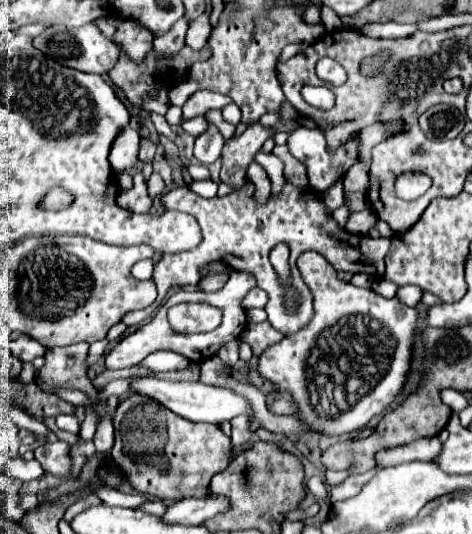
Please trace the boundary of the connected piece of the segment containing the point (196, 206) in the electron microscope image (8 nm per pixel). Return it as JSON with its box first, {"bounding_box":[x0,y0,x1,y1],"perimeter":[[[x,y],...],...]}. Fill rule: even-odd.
{"bounding_box":[124,183,390,335],"perimeter":[[[246,183],[238,193],[226,195],[226,197],[203,198],[190,190],[186,186],[176,187],[160,197],[164,209],[178,209],[190,213],[198,225],[202,227],[202,241],[200,245],[186,249],[186,251],[176,251],[176,253],[162,253],[158,263],[154,265],[154,283],[158,287],[158,297],[156,301],[140,311],[130,311],[124,315],[124,323],[128,327],[140,325],[146,321],[162,303],[170,287],[184,287],[184,285],[196,285],[200,281],[200,271],[204,265],[212,261],[222,261],[230,265],[232,269],[242,269],[248,273],[254,273],[258,287],[268,293],[268,303],[266,303],[266,313],[268,321],[272,323],[274,329],[278,329],[282,335],[292,335],[298,329],[304,329],[312,317],[312,293],[304,283],[301,274],[296,266],[298,255],[304,251],[318,251],[320,255],[326,257],[326,261],[336,269],[336,271],[352,271],[352,273],[366,273],[372,277],[382,277],[384,273],[384,257],[390,249],[390,239],[386,237],[358,237],[346,233],[336,225],[332,215],[326,213],[324,203],[318,199],[316,193],[312,191],[300,191],[294,185],[284,185],[282,193],[278,197],[270,197],[266,205],[258,205],[252,201],[254,185]],[[286,241],[290,247],[290,268],[292,273],[292,285],[302,293],[302,303],[296,313],[296,317],[288,317],[284,311],[284,301],[282,301],[282,289],[278,285],[276,273],[268,261],[268,251],[278,243]]]}

